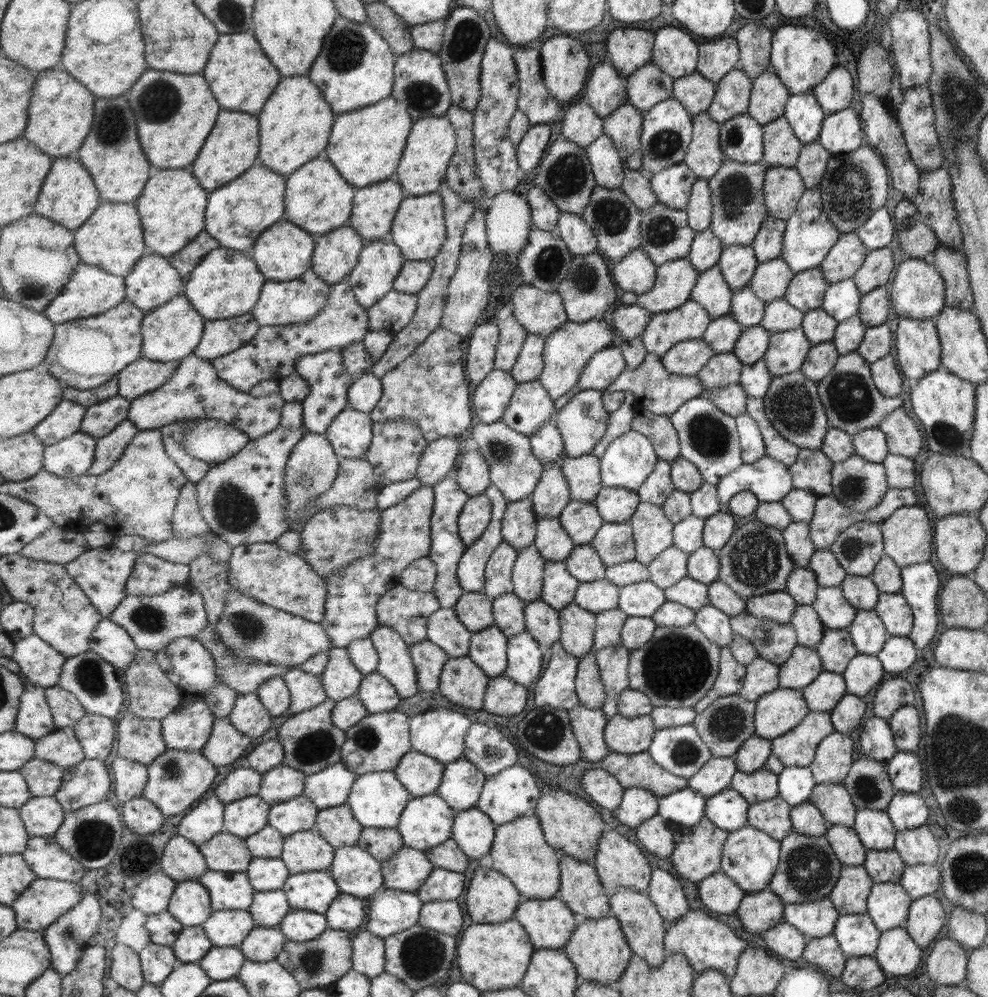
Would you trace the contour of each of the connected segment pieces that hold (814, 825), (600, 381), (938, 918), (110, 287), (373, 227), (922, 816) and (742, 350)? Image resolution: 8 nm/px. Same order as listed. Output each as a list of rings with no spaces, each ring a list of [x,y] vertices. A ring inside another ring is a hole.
[[[808,801],[790,807],[788,817],[791,831],[805,836],[819,837],[829,827],[819,810]]]
[[[622,346],[607,347],[594,355],[583,371],[578,385],[574,386],[565,396],[555,401],[556,408],[562,411],[566,404],[579,392],[583,390],[604,391],[609,388],[626,369],[625,358],[623,358]]]
[[[932,894],[910,901],[903,927],[923,952],[944,925],[943,915],[941,904]]]
[[[81,263],[75,269],[74,277],[67,283],[67,290],[63,290],[44,312],[54,323],[74,321],[80,318],[94,317],[106,313],[122,304],[126,300],[126,278],[110,274],[102,267]]]
[[[390,179],[357,189],[354,209],[347,224],[368,241],[389,239],[405,196],[401,183]]]
[[[897,790],[894,791],[884,811],[896,832],[925,825],[929,816],[927,806],[919,796]]]
[[[759,325],[742,327],[741,336],[731,351],[743,365],[753,364],[766,351],[769,335],[770,332]]]

